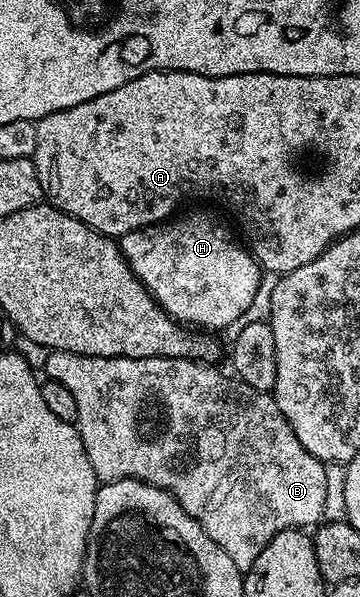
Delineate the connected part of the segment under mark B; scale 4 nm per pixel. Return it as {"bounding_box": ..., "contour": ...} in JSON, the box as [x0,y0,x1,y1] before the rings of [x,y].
{"bounding_box":[42,351,326,570],"contour":[[[50,351],[42,372],[47,379],[53,380],[54,382],[62,382],[62,386],[66,386],[66,390],[70,390],[70,394],[74,394],[74,402],[78,406],[78,418],[76,419],[76,424],[80,429],[82,442],[86,446],[86,454],[90,458],[90,466],[94,466],[94,474],[96,475],[97,481],[109,484],[115,480],[140,480],[144,484],[153,484],[162,490],[166,490],[177,500],[177,502],[179,502],[182,506],[182,510],[187,516],[198,521],[202,526],[202,530],[206,530],[206,534],[210,534],[210,538],[214,538],[214,542],[218,542],[218,546],[222,546],[222,550],[226,550],[228,557],[234,561],[234,566],[238,566],[241,570],[246,570],[250,566],[254,566],[254,558],[258,558],[258,554],[262,554],[262,550],[266,550],[266,546],[270,542],[270,538],[274,538],[274,534],[278,534],[282,530],[290,530],[291,528],[304,530],[309,527],[307,524],[316,526],[321,523],[324,515],[324,507],[326,506],[326,466],[318,458],[314,458],[314,454],[310,454],[306,450],[306,446],[302,446],[302,442],[298,442],[298,438],[290,426],[290,422],[286,422],[282,410],[278,410],[275,395],[254,390],[250,386],[246,386],[238,378],[233,378],[231,375],[228,375],[229,377],[223,376],[218,369],[219,367],[202,364],[195,360],[166,358],[165,356],[155,356],[154,358],[126,358],[125,356],[83,356],[82,354],[74,354],[73,352]]]}

